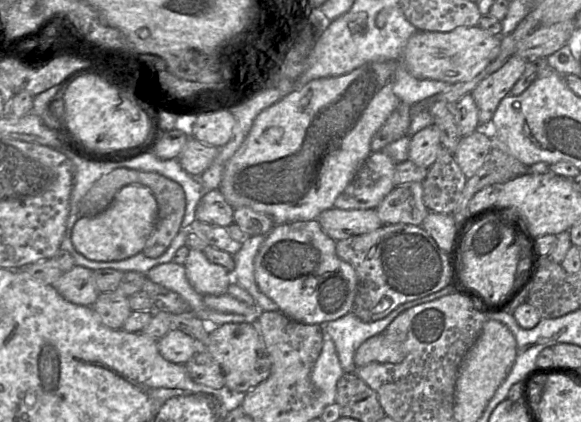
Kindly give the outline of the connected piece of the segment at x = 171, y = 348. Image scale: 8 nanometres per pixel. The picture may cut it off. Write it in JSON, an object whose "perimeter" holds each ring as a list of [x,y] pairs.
{"perimeter":[[[171,329],[157,341],[160,355],[175,364],[185,364],[202,347],[196,340],[178,329]]]}

